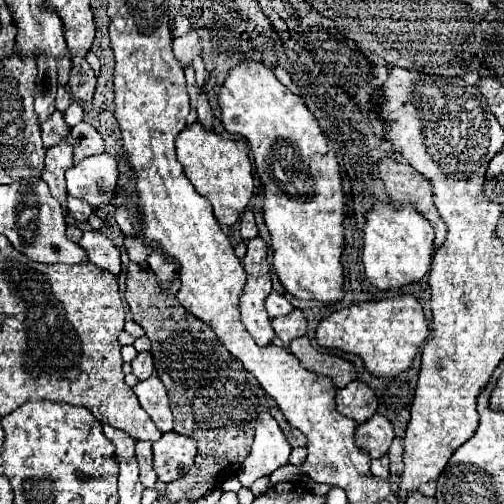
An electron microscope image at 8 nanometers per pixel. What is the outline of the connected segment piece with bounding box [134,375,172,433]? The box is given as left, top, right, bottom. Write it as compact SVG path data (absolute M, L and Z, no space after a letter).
M152 375L146 381L140 381L134 387L134 393L140 401L140 407L150 415L150 419L156 423L156 427L162 433L172 431L172 411L170 411L168 395L166 395L162 381L156 375Z

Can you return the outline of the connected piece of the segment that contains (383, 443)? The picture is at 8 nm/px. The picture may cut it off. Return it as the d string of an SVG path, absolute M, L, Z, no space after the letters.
M374 415L368 423L356 427L356 445L372 459L378 459L388 453L394 439L392 423L384 415Z

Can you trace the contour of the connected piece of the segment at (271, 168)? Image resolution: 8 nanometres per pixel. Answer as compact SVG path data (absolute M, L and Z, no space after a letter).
M244 63L244 65L238 65L236 69L232 69L232 73L228 73L226 77L226 83L218 95L218 101L220 101L220 109L222 109L222 123L226 127L228 133L234 133L234 135L242 135L246 137L246 141L250 143L250 149L252 149L252 155L254 155L254 163L256 163L256 173L260 175L260 181L262 181L262 187L264 187L264 221L266 221L266 227L270 231L270 237L272 237L272 249L274 249L274 271L280 279L280 283L284 285L284 289L298 297L298 299L318 299L322 303L336 303L336 301L342 301L344 297L344 269L342 269L342 251L344 251L344 201L346 201L346 195L344 195L344 189L342 189L342 179L340 179L340 167L338 167L338 161L336 161L336 153L334 149L328 145L316 117L312 115L312 111L304 105L304 101L294 95L292 91L288 91L276 77L270 69L266 69L262 63Z

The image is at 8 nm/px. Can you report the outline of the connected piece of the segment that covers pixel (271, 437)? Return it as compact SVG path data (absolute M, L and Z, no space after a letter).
M260 413L256 419L256 435L252 451L238 471L242 487L250 487L256 479L272 475L276 469L288 463L290 445L280 431L276 419L268 413Z

